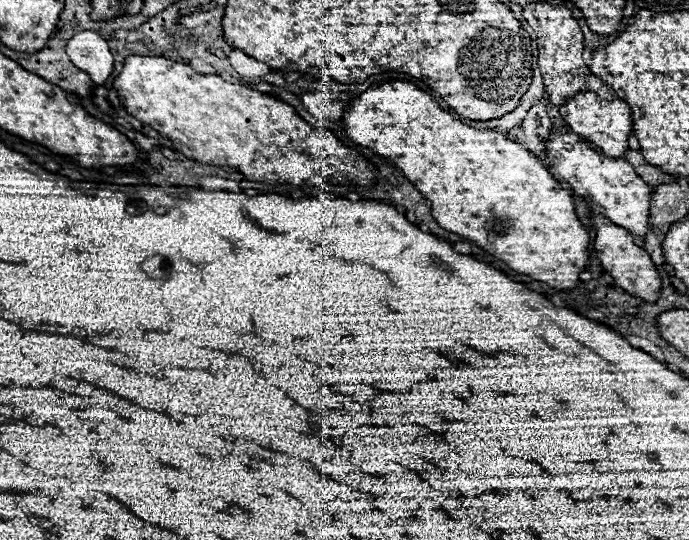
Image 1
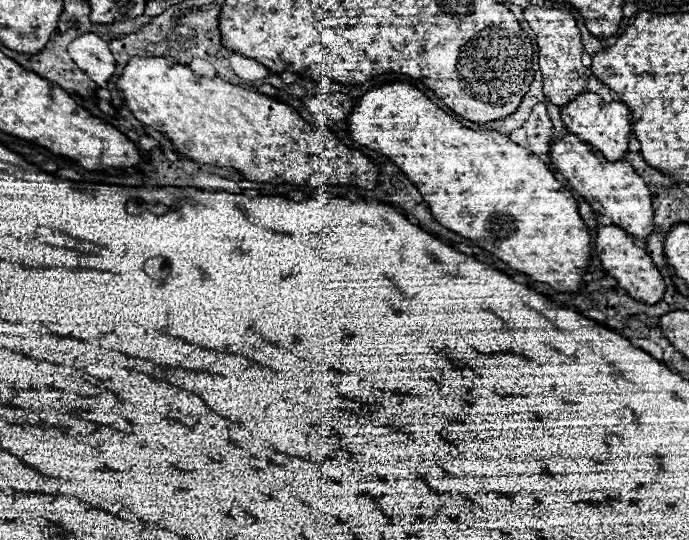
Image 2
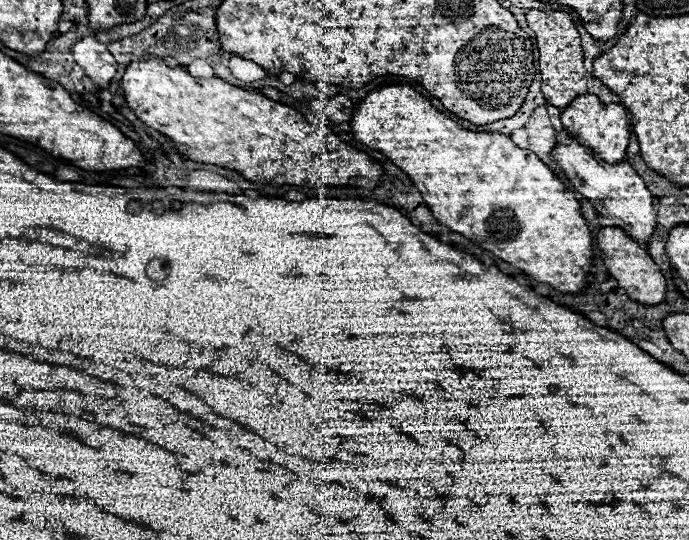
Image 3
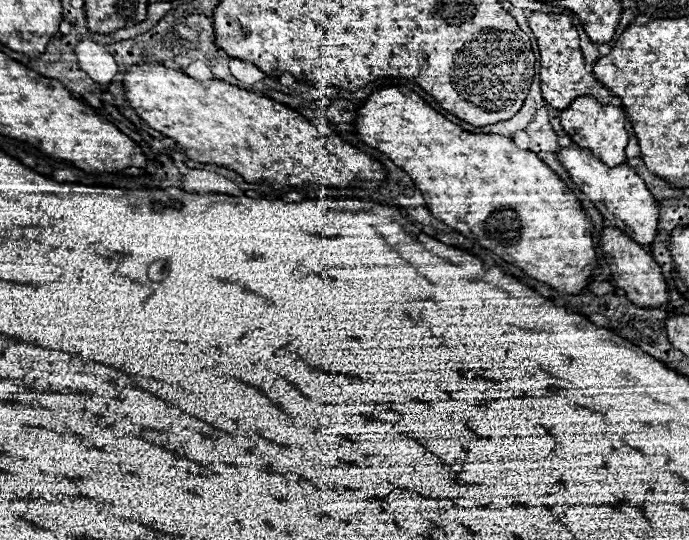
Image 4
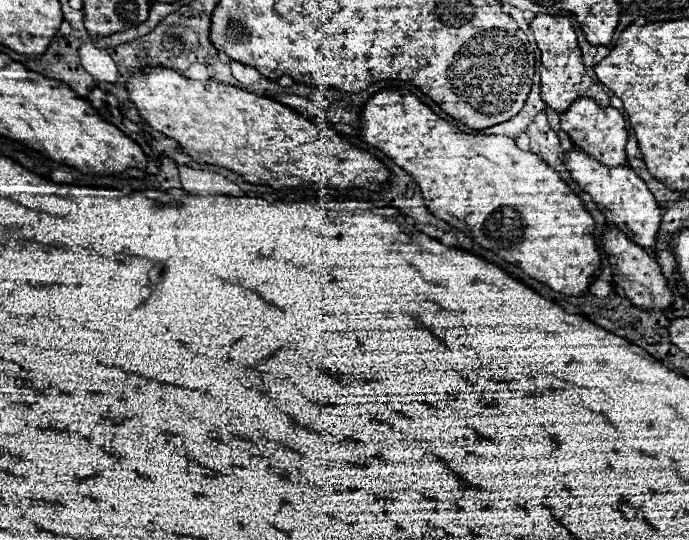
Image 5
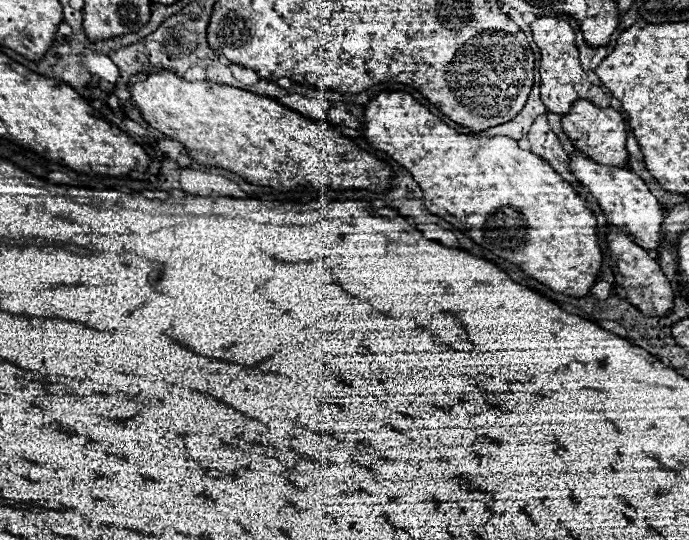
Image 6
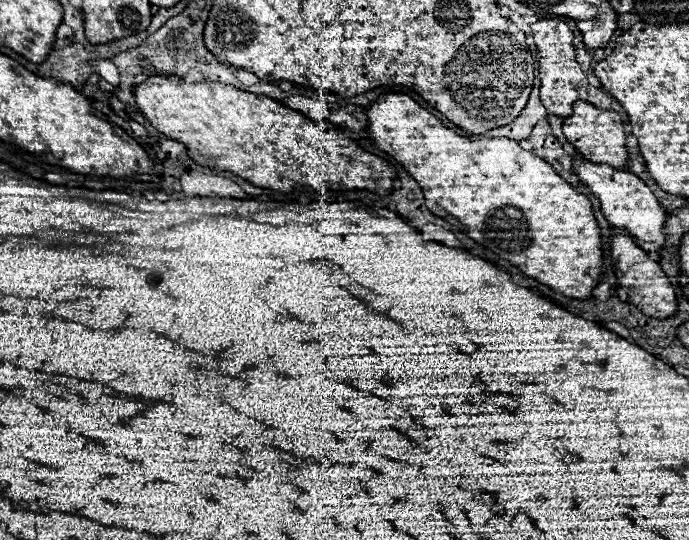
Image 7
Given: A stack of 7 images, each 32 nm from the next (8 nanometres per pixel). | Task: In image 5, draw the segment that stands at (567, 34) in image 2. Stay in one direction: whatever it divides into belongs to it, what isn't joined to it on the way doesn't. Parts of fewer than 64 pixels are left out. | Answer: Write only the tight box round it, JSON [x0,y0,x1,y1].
[530,14,610,112]

